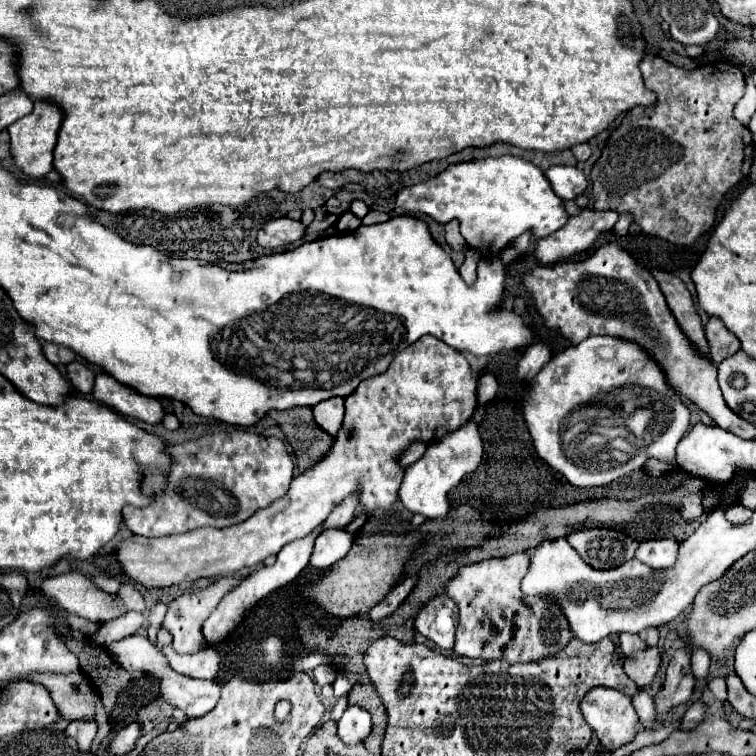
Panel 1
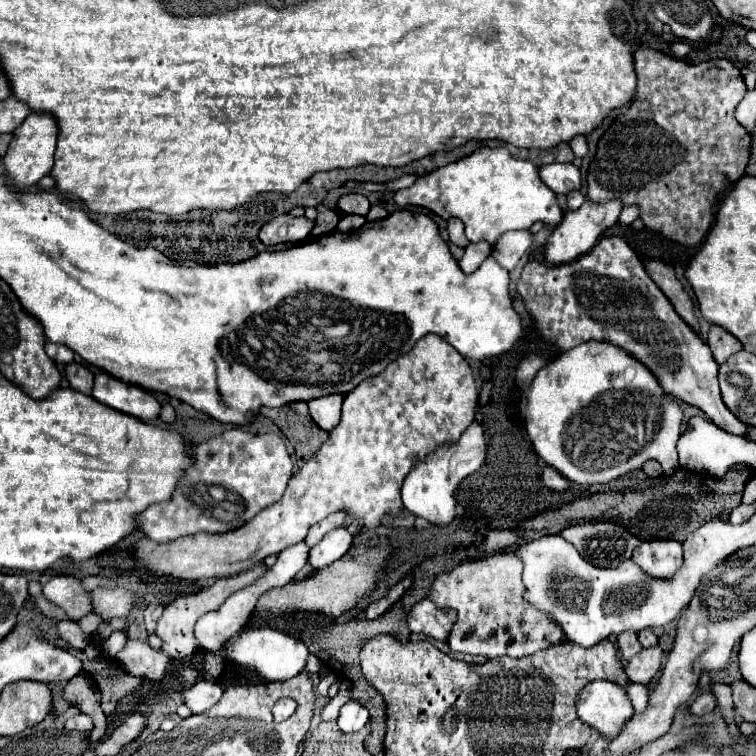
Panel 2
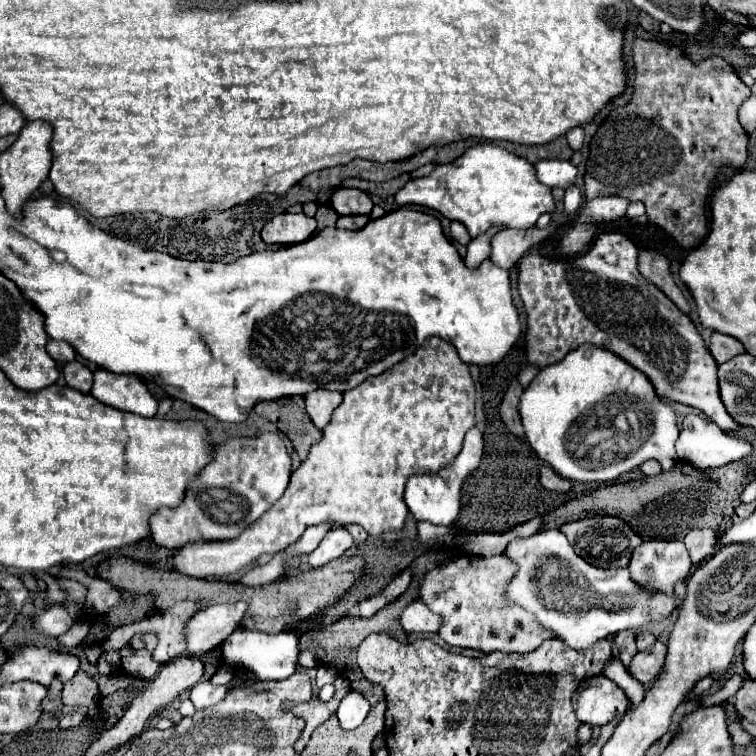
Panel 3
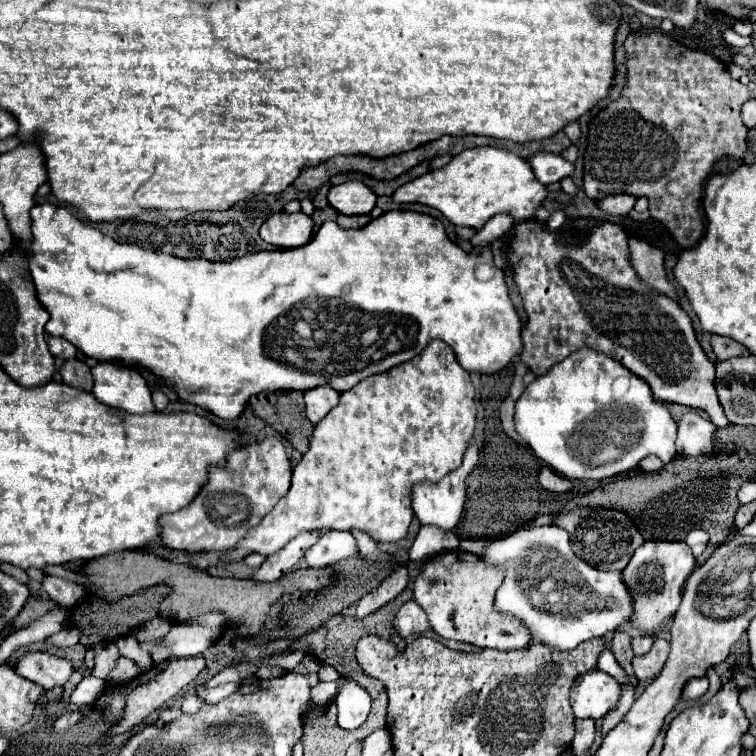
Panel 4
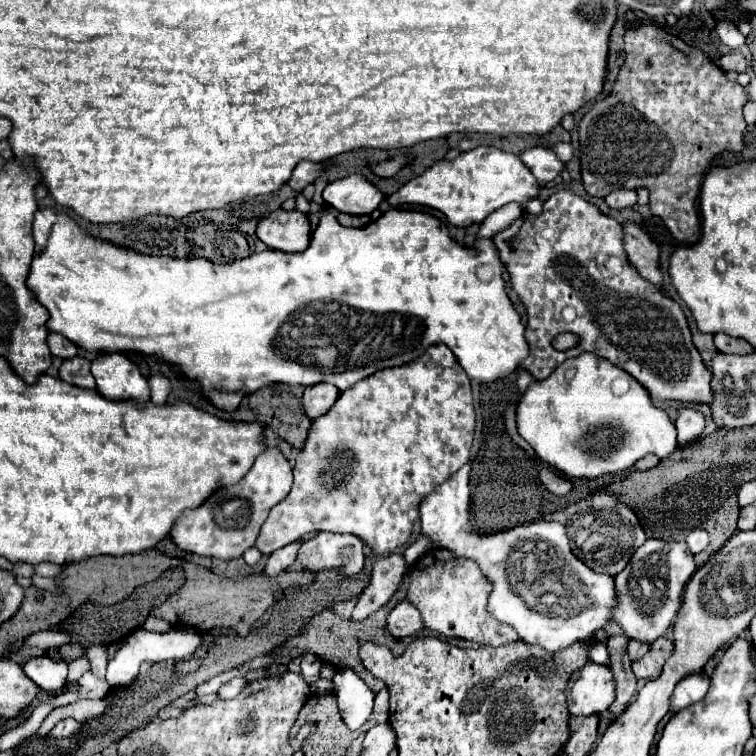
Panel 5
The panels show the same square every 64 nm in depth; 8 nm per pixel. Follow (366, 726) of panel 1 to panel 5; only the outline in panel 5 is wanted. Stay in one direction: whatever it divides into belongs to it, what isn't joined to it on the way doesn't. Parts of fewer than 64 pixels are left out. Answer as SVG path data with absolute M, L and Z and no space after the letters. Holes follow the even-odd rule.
M340 668L334 676L334 694L346 726L354 730L362 728L372 714L374 692L352 668Z

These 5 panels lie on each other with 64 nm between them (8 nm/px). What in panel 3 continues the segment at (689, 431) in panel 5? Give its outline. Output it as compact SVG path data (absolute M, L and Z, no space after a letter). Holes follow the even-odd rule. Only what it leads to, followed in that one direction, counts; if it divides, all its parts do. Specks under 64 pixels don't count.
M690 414L682 420L680 436L676 440L676 450L678 450L680 460L688 460L692 466L696 466L700 470L706 470L706 468L718 468L718 466L724 466L728 462L734 462L734 460L740 460L740 458L748 456L750 454L750 444L744 442L744 440L728 436L712 420L708 420L704 416Z

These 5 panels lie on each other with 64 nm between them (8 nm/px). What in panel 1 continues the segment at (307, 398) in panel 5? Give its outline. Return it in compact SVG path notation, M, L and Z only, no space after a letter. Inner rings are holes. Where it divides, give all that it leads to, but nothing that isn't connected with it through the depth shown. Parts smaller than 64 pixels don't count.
M344 398L322 400L320 404L312 406L312 412L316 424L334 436L340 430L340 424L344 420Z

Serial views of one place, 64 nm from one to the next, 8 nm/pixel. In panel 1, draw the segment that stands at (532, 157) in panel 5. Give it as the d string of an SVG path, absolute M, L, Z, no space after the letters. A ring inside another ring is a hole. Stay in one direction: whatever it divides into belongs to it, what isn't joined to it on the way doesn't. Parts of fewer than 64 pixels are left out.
M552 166L544 174L546 174L552 190L564 200L574 200L588 186L586 176L574 166Z

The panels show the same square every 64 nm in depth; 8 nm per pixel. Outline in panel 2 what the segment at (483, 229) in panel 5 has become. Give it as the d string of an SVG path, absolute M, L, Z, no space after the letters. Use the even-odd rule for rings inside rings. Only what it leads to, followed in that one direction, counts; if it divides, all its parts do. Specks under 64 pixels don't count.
M480 240L480 242L476 242L476 244L470 244L470 246L466 248L462 260L460 260L460 268L462 268L466 274L474 272L474 270L490 256L490 252L492 252L492 246L490 246L488 242L484 242L484 240Z

